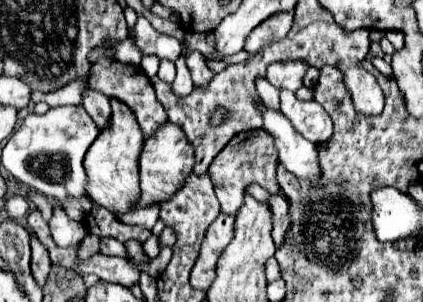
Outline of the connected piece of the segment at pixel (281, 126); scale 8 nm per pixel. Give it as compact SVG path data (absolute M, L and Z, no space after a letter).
M256 101L258 111L264 119L264 131L274 137L274 143L280 151L280 163L302 179L316 179L318 177L318 151L316 145L304 139L292 123L282 115L282 111L268 109L262 101Z

